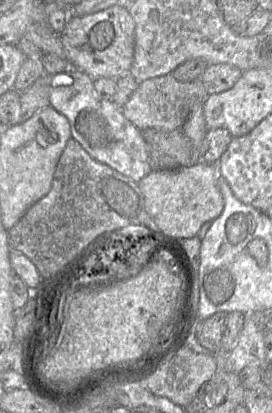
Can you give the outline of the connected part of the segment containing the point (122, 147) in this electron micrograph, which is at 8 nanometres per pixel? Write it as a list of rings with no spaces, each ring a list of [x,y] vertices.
[[[77,71],[77,77],[57,77],[59,76],[51,77],[49,104],[68,119],[71,138],[76,140],[93,159],[135,182],[148,175],[152,169],[147,145],[141,130],[124,116],[122,108],[112,100],[102,99],[94,89],[94,79],[82,71]]]

